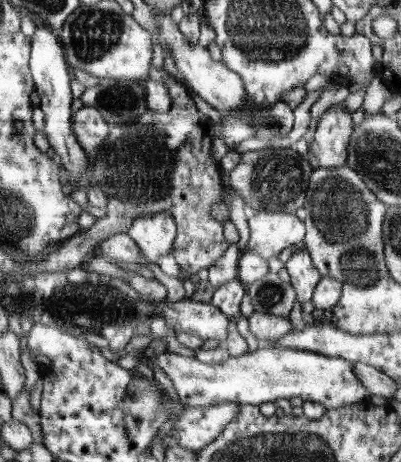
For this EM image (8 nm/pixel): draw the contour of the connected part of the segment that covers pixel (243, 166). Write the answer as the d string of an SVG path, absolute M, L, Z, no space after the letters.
M275 147L243 153L235 169L229 173L222 172L222 199L211 207L211 217L222 226L226 221L231 221L224 194L228 185L244 198L247 212L258 207L267 207L273 211L295 214L307 200L306 191L311 174L312 168L307 159L289 148Z

